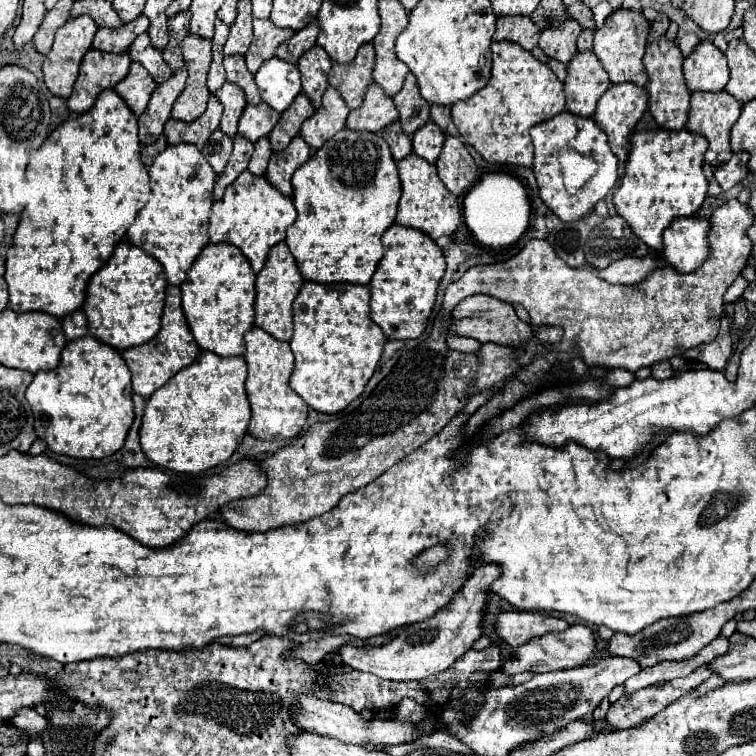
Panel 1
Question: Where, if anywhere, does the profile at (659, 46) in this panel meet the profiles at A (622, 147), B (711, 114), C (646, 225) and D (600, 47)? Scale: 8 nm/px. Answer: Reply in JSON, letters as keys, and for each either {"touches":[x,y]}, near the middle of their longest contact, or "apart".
{"A":{"touches":[648,98]},"B":{"touches":[688,109]},"C":{"touches":[671,130]},"D":{"touches":[644,65]}}

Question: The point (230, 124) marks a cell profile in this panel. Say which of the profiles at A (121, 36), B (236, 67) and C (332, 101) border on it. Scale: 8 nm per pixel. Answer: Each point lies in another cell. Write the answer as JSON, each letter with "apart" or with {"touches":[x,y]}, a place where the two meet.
{"A":"apart","B":{"touches":[240,88]},"C":"apart"}

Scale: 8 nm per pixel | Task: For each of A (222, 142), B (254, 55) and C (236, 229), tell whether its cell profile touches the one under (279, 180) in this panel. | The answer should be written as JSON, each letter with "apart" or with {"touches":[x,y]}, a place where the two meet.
{"A":"apart","B":"apart","C":{"touches":[276,188]}}

